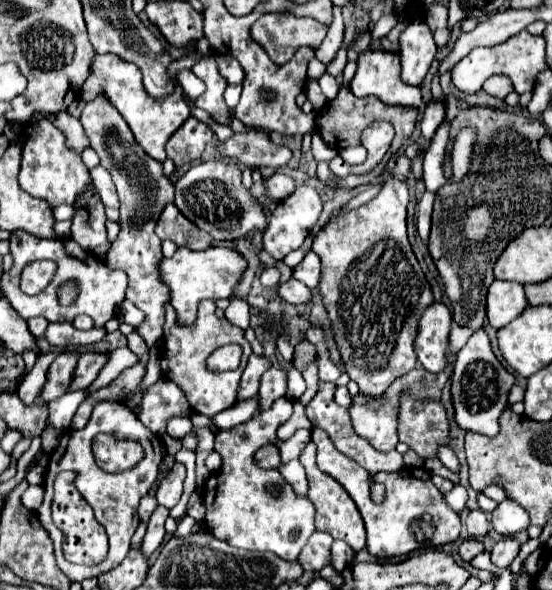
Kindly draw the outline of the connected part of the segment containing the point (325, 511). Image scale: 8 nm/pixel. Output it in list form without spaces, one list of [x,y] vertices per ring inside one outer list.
[[[309,442],[299,456],[301,464],[305,466],[307,480],[309,480],[309,500],[315,504],[317,508],[317,516],[315,516],[315,526],[321,532],[331,534],[335,540],[345,540],[355,552],[365,548],[365,526],[361,524],[361,514],[357,512],[357,506],[353,504],[353,500],[349,500],[349,494],[343,490],[343,487],[331,476],[322,472],[316,463],[316,445]]]

